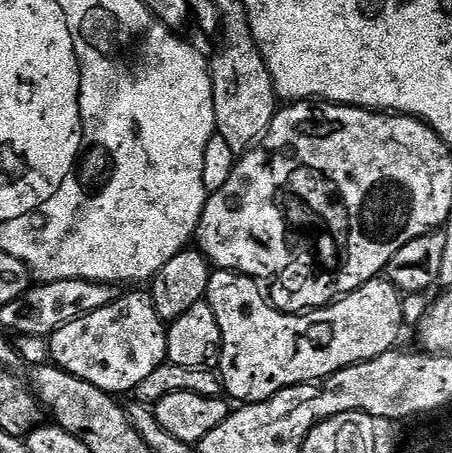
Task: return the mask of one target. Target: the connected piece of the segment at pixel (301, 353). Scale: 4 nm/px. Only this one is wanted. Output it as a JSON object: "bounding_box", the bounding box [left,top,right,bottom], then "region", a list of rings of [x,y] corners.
{"bounding_box":[206,269,405,404],"region":[[[215,269],[208,285],[206,301],[210,308],[214,308],[214,316],[218,316],[218,326],[222,328],[222,356],[218,371],[222,386],[227,397],[237,398],[240,404],[266,402],[279,390],[316,384],[348,366],[374,360],[393,349],[399,343],[396,341],[400,338],[400,330],[405,329],[401,291],[384,276],[370,279],[354,292],[318,310],[285,314],[272,305],[269,295],[255,278],[235,274],[233,270]]]}

